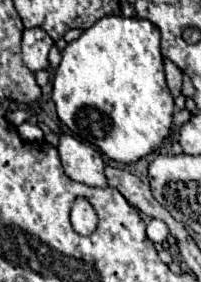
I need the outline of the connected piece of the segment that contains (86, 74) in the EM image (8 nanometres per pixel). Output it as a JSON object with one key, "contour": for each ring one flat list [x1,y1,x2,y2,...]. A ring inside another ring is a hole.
{"contour":[[103,16,101,20,97,20,89,30,85,30,77,40,69,42,65,46,65,50,61,52,61,64,59,68,55,70,55,76,53,76,53,102,55,102,55,108,57,108,57,116,59,120,85,144,93,144,97,146,105,156,109,156,111,160,115,162,123,162,123,164,131,164,131,162,137,162,139,158,151,154,155,148,161,146,161,142,169,136,171,132,171,118,173,118,173,110,175,110,175,104,173,104,173,98,169,94,169,88,165,84,165,72,163,72,163,56,161,56,161,48,159,48,159,42,161,42,161,34,157,30,155,24,151,24,149,20,141,20,141,18,123,18,123,16]]}

